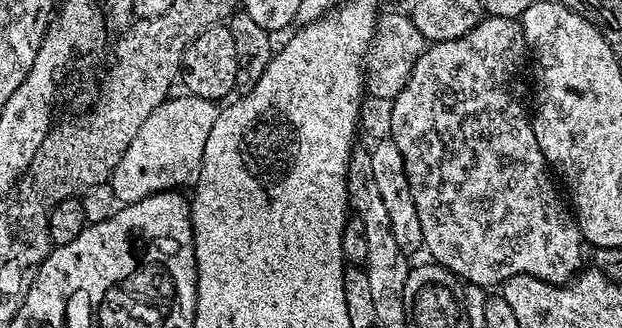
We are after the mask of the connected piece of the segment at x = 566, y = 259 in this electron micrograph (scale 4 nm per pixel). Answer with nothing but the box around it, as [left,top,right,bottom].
[387,16,586,288]

